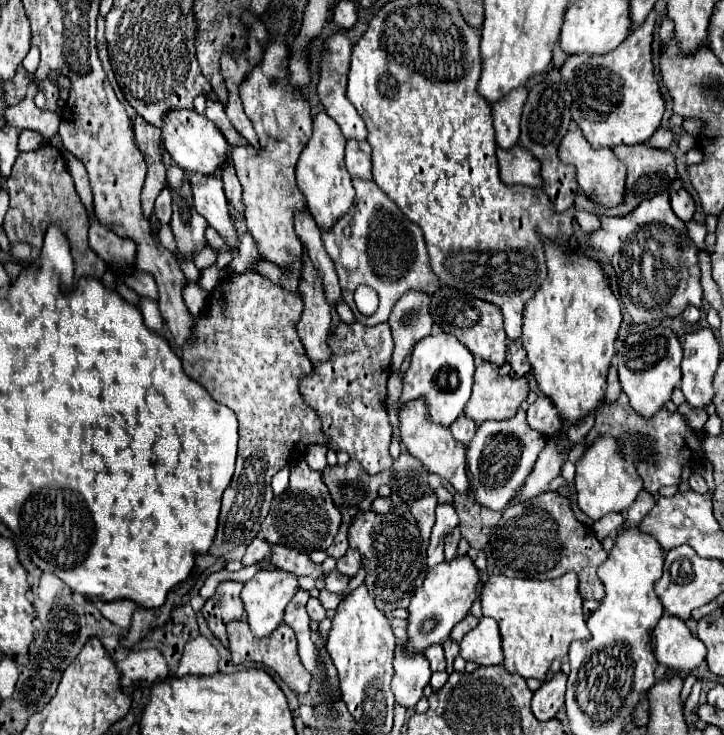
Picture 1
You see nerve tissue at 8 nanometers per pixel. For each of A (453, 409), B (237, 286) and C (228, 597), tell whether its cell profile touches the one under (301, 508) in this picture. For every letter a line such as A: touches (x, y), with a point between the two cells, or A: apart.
A: apart
B: touches (266, 516)
C: apart

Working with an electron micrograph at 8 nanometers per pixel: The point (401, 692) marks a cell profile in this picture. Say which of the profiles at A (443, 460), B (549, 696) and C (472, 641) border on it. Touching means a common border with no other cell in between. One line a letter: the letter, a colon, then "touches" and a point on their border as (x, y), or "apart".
A: apart
B: apart
C: apart

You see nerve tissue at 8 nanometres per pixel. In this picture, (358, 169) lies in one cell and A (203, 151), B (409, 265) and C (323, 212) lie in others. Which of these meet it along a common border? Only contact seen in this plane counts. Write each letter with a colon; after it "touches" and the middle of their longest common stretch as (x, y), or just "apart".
A: apart
B: touches (361, 178)
C: touches (344, 159)

